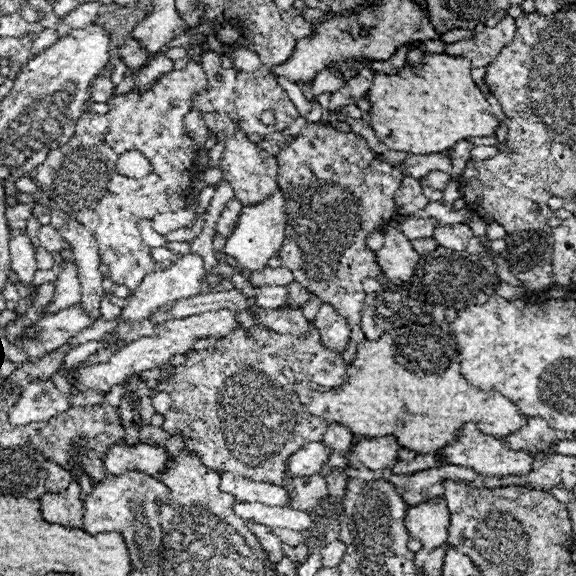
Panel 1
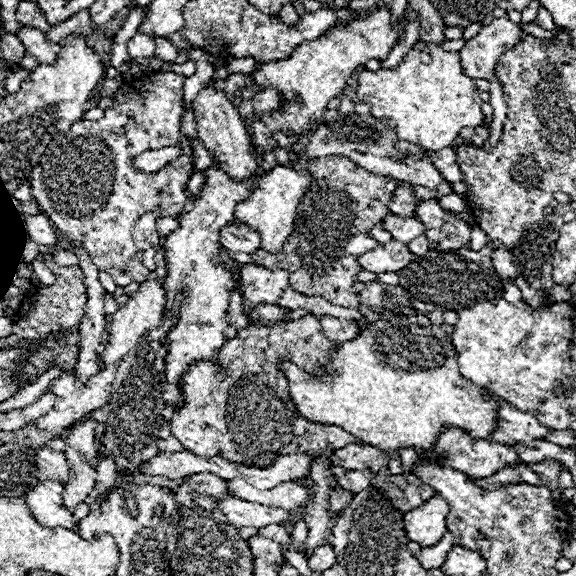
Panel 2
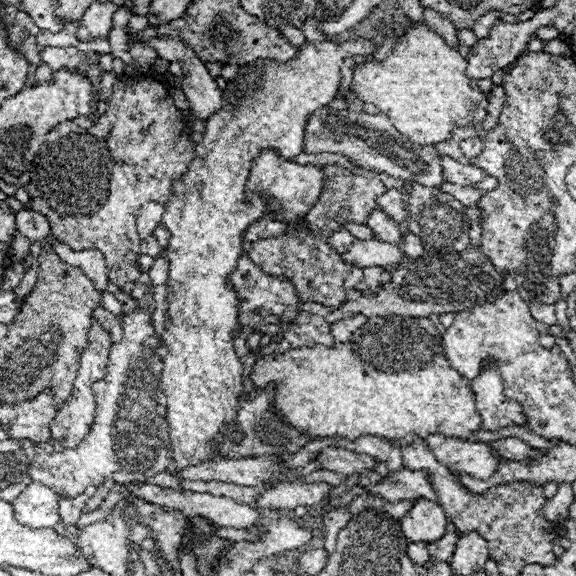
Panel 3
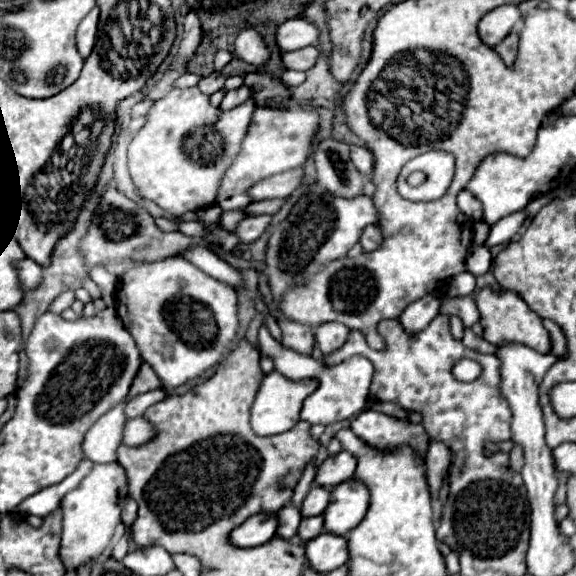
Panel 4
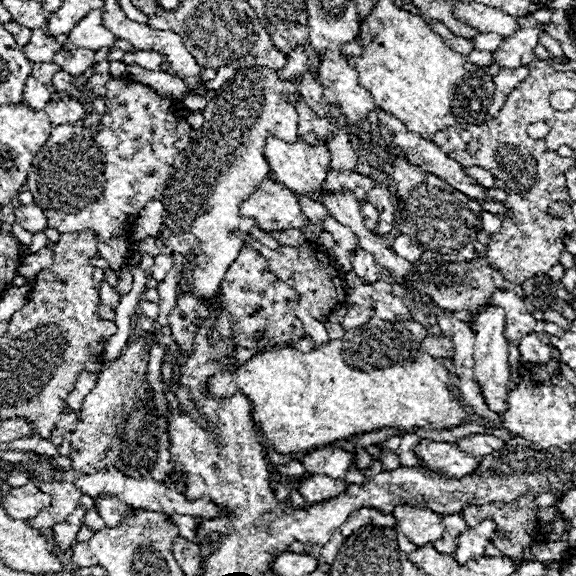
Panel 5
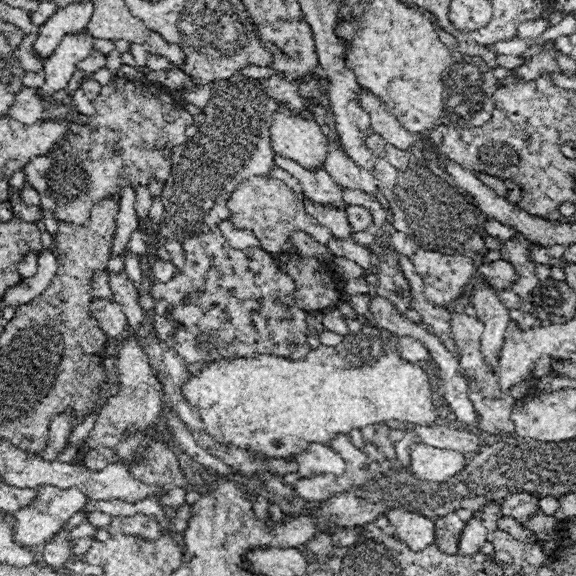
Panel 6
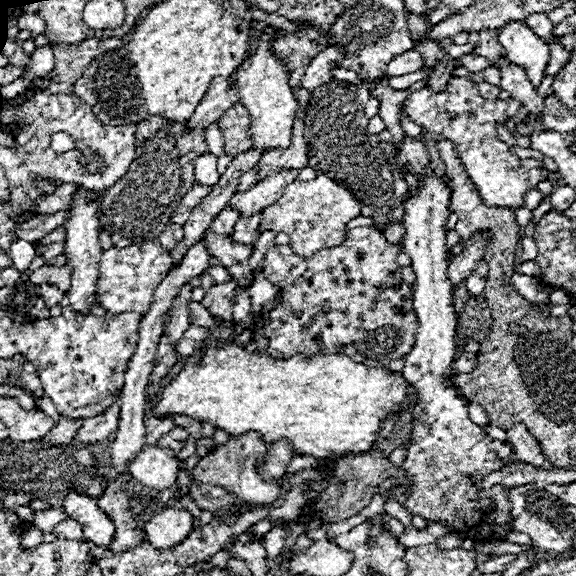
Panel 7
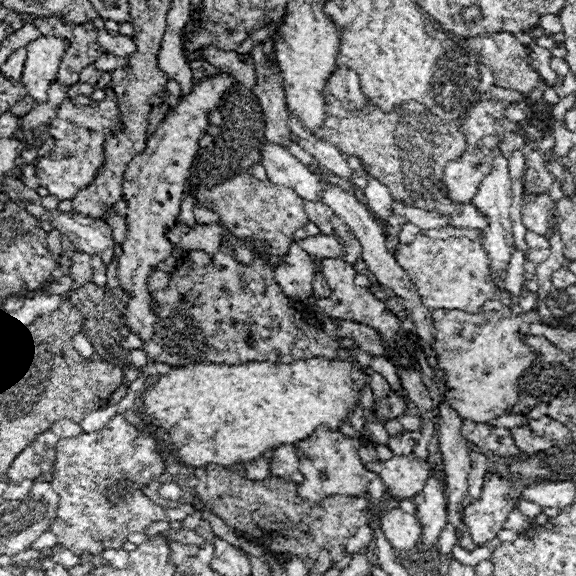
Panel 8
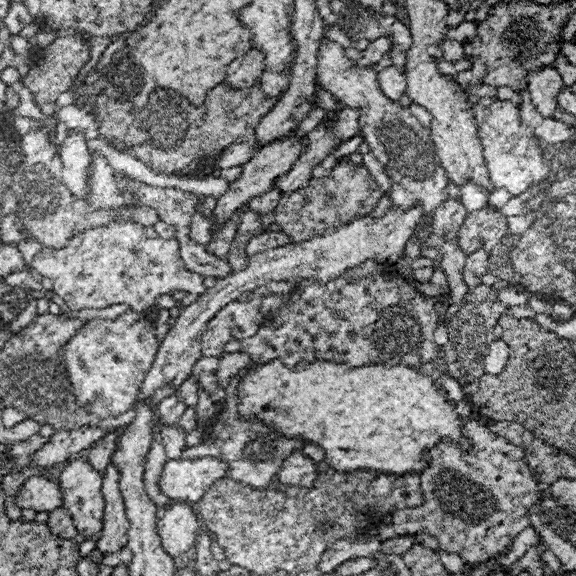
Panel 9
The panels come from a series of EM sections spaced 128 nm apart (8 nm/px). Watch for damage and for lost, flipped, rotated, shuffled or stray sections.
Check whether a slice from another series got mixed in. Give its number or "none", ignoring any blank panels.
4

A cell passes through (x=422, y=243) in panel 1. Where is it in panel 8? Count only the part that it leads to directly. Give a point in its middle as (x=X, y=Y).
(x=408, y=233)

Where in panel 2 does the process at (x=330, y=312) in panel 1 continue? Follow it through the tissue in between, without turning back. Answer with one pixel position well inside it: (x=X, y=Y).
(x=341, y=331)

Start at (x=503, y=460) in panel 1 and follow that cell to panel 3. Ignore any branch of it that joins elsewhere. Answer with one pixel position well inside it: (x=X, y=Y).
(x=475, y=459)

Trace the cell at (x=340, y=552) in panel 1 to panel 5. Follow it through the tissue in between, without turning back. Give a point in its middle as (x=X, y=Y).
(x=291, y=566)

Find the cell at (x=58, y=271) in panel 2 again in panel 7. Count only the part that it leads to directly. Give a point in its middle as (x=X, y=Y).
(x=524, y=373)

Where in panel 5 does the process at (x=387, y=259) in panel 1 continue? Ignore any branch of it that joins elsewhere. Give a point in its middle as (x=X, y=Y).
(x=347, y=242)

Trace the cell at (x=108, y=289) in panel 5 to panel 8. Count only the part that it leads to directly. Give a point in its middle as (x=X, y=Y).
(x=99, y=270)

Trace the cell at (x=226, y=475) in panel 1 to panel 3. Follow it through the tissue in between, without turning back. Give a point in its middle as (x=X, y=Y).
(x=286, y=496)

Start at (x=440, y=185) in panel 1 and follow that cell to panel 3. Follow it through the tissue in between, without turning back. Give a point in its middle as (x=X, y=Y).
(x=370, y=139)

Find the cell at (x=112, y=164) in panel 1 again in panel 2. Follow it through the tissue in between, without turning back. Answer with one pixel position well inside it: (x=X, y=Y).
(x=85, y=182)

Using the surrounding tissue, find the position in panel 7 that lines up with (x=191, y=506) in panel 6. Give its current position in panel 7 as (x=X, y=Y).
(x=384, y=506)

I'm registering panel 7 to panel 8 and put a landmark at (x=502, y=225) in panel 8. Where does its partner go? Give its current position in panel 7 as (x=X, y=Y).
(x=73, y=225)

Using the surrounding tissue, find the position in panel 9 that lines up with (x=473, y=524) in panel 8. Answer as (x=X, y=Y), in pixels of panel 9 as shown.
(x=102, y=524)

